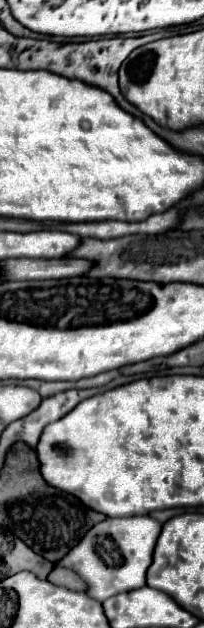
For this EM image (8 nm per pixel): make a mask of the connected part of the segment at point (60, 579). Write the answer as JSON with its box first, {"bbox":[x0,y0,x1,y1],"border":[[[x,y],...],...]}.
{"bbox":[47,566,87,592],"border":[[[55,566],[55,570],[49,574],[47,580],[57,584],[57,586],[75,590],[75,592],[87,592],[87,584],[83,582],[83,578],[79,574],[75,574],[75,572],[67,570],[67,568],[61,568],[61,566]]]}

